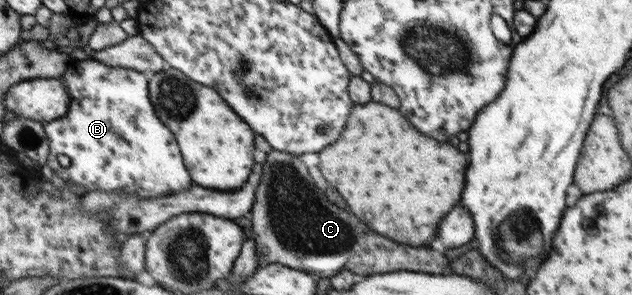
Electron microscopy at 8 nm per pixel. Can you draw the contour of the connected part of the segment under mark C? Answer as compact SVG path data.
M275 149L269 151L263 164L263 178L255 191L250 215L257 250L263 254L263 264L279 262L289 268L301 266L305 268L303 272L319 272L312 274L319 278L337 275L343 269L357 274L358 278L395 271L443 274L451 264L445 256L452 254L397 244L397 241L391 242L385 236L375 234L351 212L337 208L325 198L313 183L302 156Z

